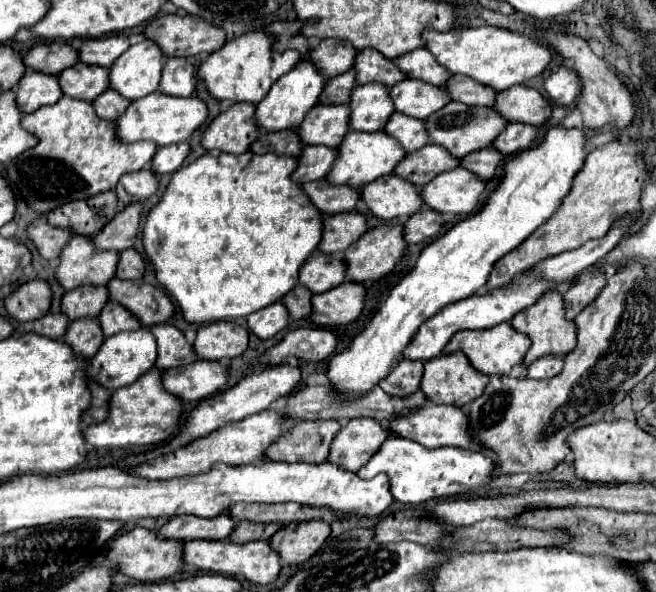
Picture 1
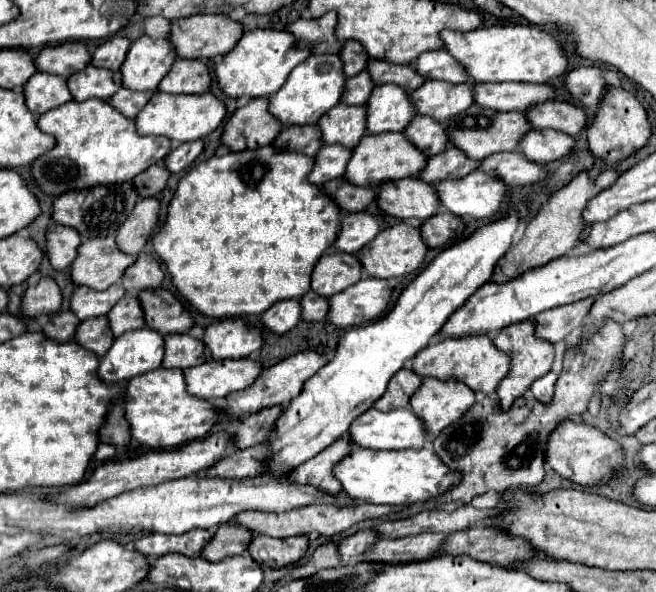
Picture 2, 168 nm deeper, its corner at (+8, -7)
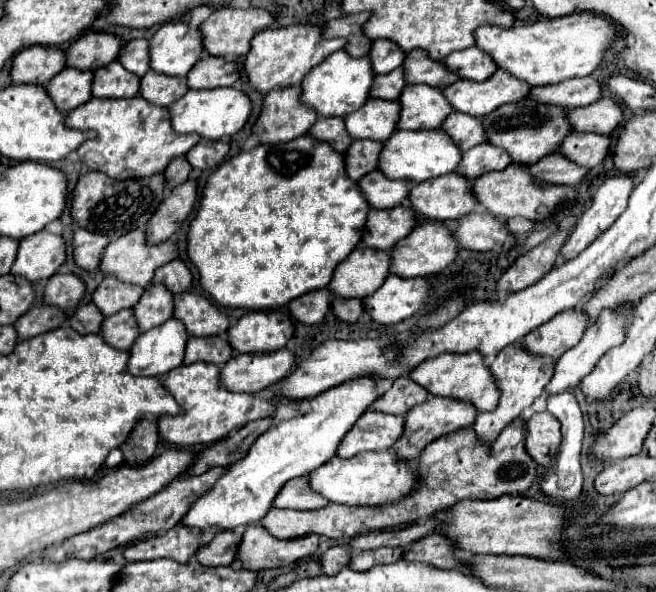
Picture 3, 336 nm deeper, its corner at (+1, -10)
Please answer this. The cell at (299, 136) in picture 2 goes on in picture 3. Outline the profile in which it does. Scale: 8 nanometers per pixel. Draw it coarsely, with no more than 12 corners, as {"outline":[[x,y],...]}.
{"outline":[[317,118],[307,136],[345,152],[351,136],[343,118]]}

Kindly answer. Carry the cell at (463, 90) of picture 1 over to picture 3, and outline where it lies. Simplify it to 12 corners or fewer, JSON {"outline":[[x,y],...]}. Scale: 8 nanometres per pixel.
{"outline":[[593,76],[533,86],[537,104],[579,108],[601,98]]}

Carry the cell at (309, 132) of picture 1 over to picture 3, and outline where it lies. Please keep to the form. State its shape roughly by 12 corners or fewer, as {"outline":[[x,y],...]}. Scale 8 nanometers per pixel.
{"outline":[[369,98],[345,116],[353,140],[385,142],[399,104]]}

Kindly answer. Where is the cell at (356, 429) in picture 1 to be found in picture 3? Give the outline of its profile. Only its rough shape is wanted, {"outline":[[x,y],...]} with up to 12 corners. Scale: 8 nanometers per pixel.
{"outline":[[311,478],[287,482],[275,508],[313,510],[329,500],[311,488]]}

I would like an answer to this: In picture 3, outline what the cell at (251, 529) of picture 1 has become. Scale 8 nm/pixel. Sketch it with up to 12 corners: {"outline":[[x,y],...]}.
{"outline":[[219,532],[195,558],[203,566],[231,566],[241,534]]}

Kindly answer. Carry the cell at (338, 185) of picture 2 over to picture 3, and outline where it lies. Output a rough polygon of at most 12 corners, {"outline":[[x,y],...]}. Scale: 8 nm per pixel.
{"outline":[[379,170],[359,180],[371,208],[385,210],[405,202],[409,182],[391,182]]}

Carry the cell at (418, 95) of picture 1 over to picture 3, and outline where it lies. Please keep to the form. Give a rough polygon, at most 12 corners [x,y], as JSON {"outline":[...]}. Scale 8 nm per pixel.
{"outline":[[497,70],[443,92],[453,110],[481,118],[523,100],[525,82]]}

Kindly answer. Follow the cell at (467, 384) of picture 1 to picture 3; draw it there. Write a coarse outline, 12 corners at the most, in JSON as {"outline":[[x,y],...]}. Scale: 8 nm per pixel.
{"outline":[[429,396],[393,446],[419,458],[435,438],[475,422],[467,400]]}

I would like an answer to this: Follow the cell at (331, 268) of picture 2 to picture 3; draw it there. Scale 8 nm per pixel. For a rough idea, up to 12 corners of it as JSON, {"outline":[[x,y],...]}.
{"outline":[[359,244],[327,288],[365,298],[389,274],[389,252]]}

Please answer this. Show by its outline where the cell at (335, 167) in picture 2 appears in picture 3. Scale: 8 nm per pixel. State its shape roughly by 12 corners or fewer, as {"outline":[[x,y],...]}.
{"outline":[[353,140],[345,174],[357,182],[375,168],[381,142]]}

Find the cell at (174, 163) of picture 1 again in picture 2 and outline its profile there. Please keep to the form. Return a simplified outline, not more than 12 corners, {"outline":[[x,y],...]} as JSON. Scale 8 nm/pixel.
{"outline":[[204,141],[180,143],[164,159],[172,173],[188,169],[204,151]]}

